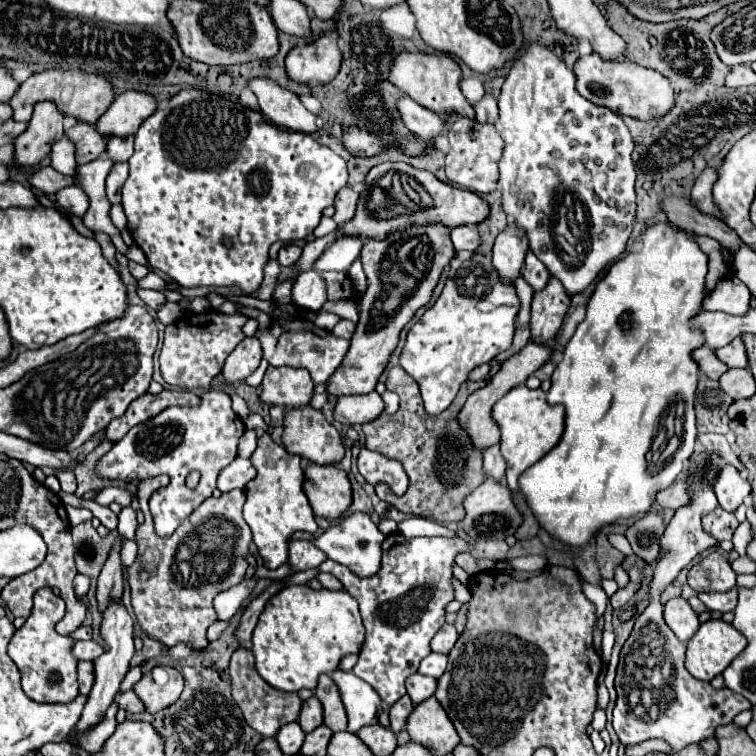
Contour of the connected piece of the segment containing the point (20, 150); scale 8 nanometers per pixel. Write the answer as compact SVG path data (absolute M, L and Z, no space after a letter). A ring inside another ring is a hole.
M40 101L34 107L34 115L28 129L16 139L16 163L22 167L38 165L48 153L52 143L64 135L62 131L64 113L52 101Z

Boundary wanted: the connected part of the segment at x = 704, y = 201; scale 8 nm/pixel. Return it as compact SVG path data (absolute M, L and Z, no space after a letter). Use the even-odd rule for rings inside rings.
M708 167L700 173L700 177L696 179L696 183L692 187L690 199L702 213L720 213L718 207L714 205L714 199L712 199L712 187L714 187L716 179L718 179L718 169Z

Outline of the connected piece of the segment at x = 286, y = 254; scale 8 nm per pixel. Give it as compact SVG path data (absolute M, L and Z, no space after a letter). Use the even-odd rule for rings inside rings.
M284 245L280 249L280 253L278 253L278 261L280 261L282 267L292 267L300 259L300 255L302 255L302 247L298 247L298 245Z

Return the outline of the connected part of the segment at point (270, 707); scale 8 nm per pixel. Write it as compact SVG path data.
M240 647L230 661L230 677L232 677L232 697L238 703L238 707L244 713L246 723L258 731L262 737L274 737L280 727L284 727L286 723L292 723L298 719L300 713L300 697L296 693L286 693L286 691L278 691L274 687L270 687L256 671L254 667L254 655L250 649Z

